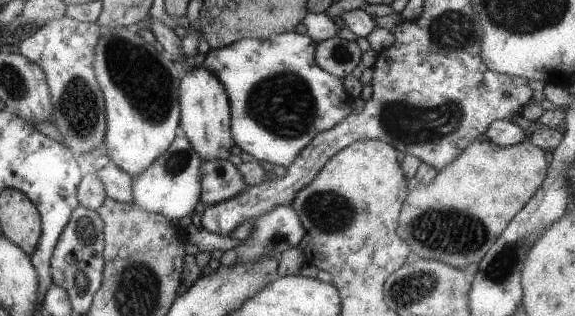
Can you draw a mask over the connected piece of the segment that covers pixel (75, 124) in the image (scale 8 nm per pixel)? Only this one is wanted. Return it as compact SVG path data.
M54 17L45 23L36 23L32 35L20 41L18 46L20 55L42 69L52 105L50 122L60 133L60 143L80 159L92 149L102 146L106 129L103 93L92 69L94 45L100 32L96 22Z

